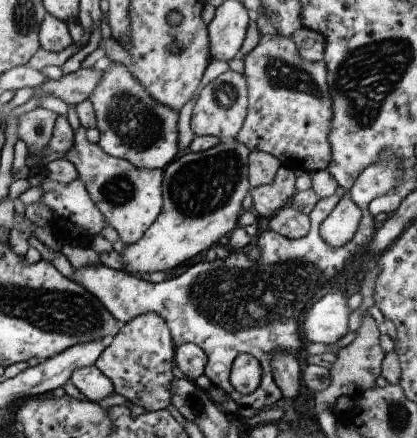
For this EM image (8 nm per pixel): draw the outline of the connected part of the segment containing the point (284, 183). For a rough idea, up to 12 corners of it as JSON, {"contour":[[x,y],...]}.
{"contour":[[278,168],[254,187],[252,211],[271,218],[296,194],[295,172]]}

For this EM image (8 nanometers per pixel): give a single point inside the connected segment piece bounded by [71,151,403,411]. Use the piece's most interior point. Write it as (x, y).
(234, 306)

